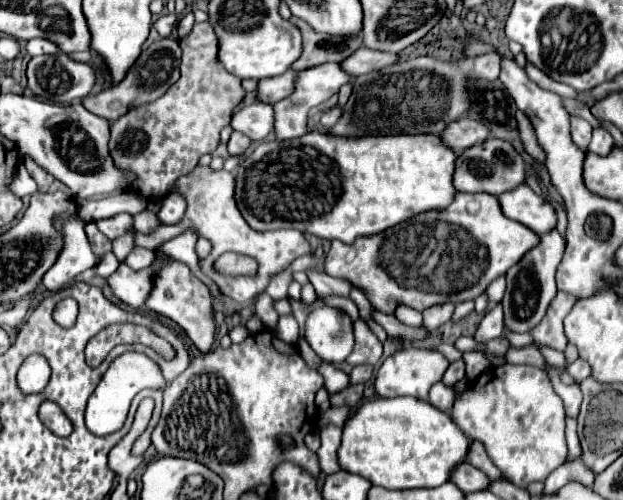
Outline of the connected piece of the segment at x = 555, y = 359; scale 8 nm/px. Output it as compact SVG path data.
M541 346L541 354L543 354L543 358L549 362L549 364L555 364L555 366L567 366L567 362L565 362L565 356L563 356L563 352L559 352L559 350L553 350L553 348L549 348L549 346Z

